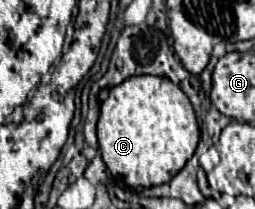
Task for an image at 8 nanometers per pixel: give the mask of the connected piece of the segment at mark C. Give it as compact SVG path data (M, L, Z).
M154 75L130 77L124 83L112 87L108 99L100 107L100 119L98 119L100 155L108 171L130 189L148 189L170 181L170 177L174 177L174 173L178 173L178 169L182 169L182 165L186 165L186 161L194 155L198 139L200 139L200 127L190 99L178 85L174 85L166 77L154 77Z

